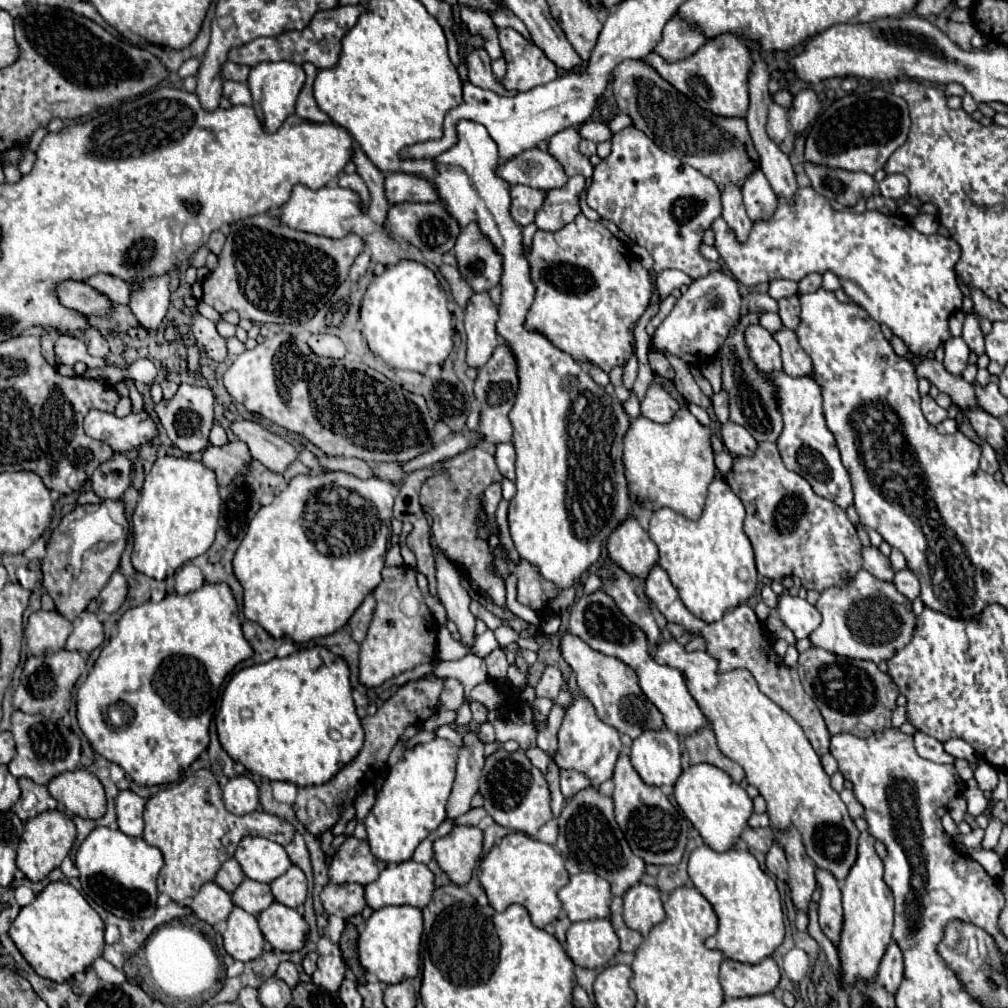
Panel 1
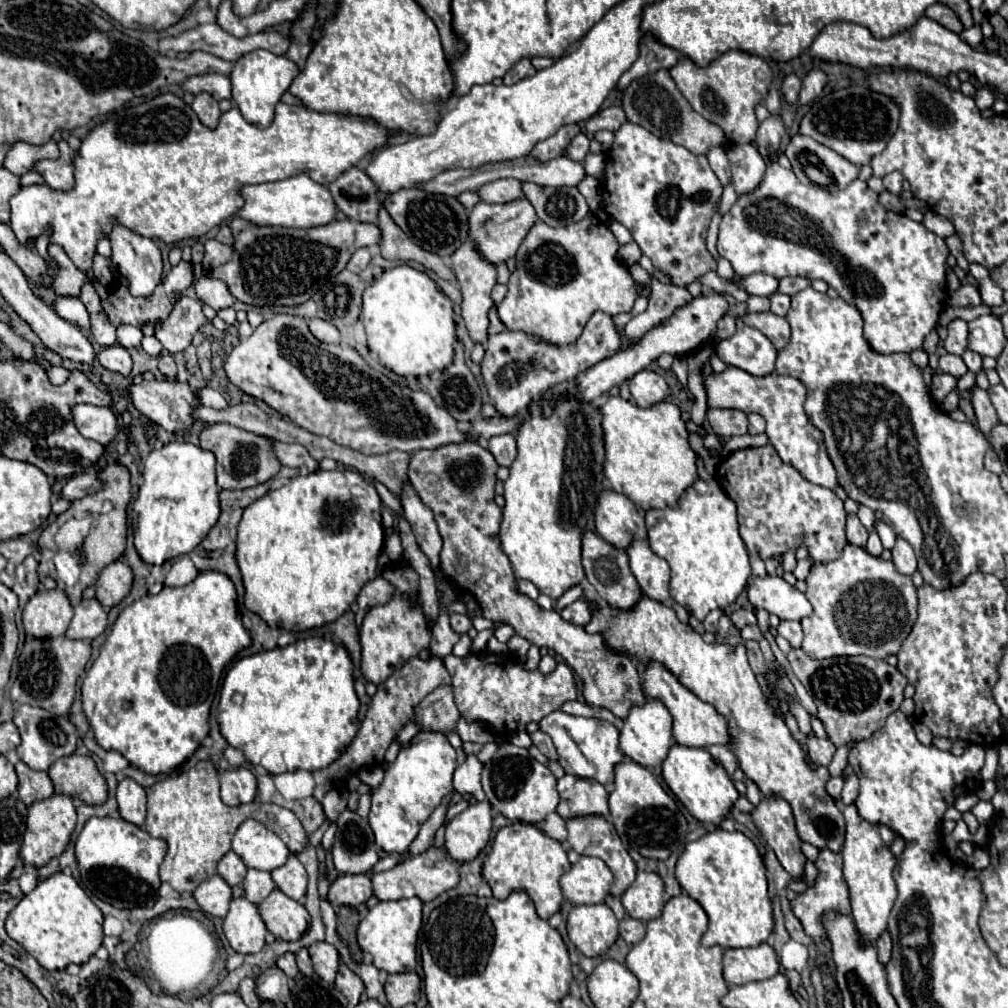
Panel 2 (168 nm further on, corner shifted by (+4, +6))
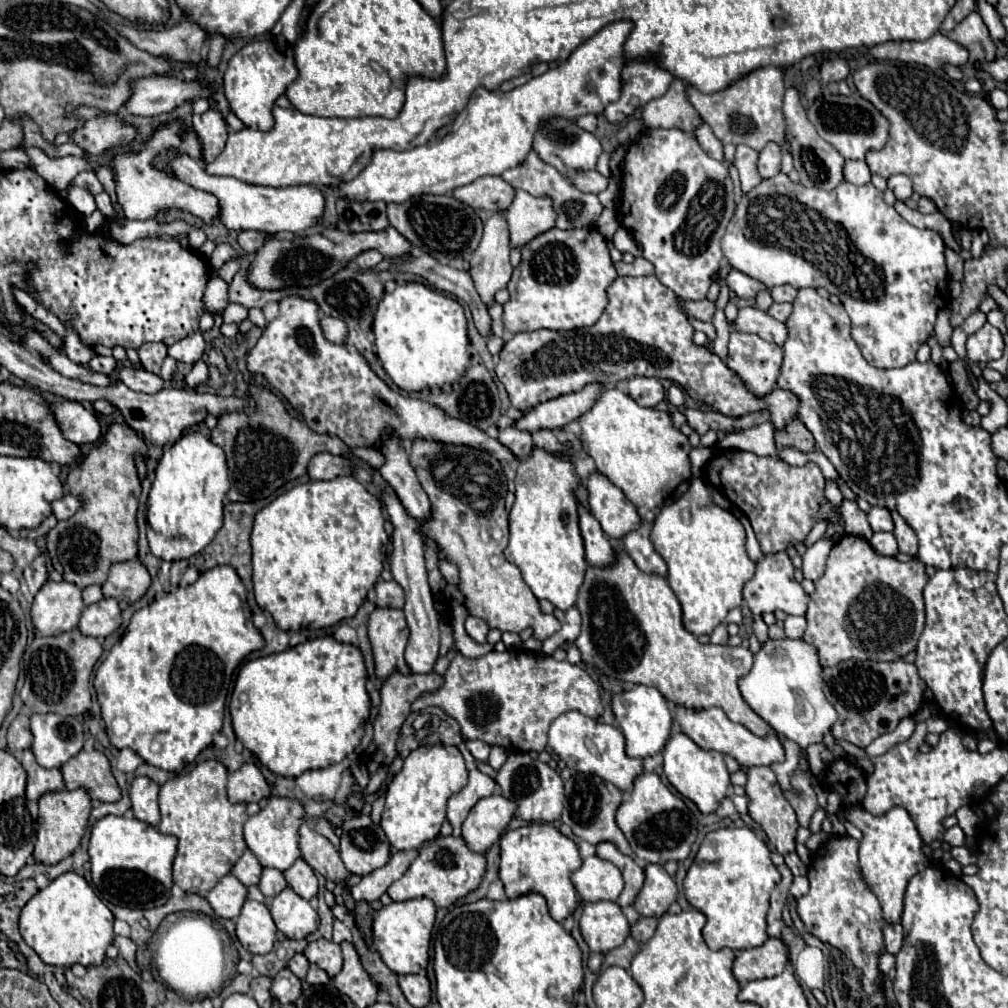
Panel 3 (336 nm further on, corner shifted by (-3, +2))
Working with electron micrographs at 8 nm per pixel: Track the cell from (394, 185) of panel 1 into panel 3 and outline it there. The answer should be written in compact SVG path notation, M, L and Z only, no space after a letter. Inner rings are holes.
M578 170L578 174L574 174L574 178L570 180L570 184L582 192L592 192L592 194L598 194L602 192L606 186L608 186L608 178L598 174L596 170L588 170L588 172L582 172Z

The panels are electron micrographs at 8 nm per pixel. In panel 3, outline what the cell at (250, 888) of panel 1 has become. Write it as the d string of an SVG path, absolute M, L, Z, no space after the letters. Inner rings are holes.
M264 868L264 870L262 870L258 888L260 888L260 892L262 892L266 898L274 898L274 896L280 894L286 886L288 886L288 884L286 884L284 874L282 874L280 870L274 870L274 868Z

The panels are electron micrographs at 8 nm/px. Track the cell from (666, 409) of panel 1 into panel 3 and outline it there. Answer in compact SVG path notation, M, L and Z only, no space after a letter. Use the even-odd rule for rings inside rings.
M632 378L628 380L628 394L640 406L656 406L666 398L664 386L656 378Z

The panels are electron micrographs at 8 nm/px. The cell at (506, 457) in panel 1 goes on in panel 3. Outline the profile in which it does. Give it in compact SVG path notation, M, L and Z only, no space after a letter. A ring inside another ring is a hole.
M508 426L506 430L502 430L498 436L498 442L502 442L518 460L528 458L532 452L532 446L534 446L532 436L524 430L514 428L514 426Z

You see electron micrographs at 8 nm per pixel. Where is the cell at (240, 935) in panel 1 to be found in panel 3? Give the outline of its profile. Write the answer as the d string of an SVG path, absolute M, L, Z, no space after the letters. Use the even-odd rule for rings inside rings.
M246 900L236 918L236 936L240 944L252 954L268 954L276 942L276 926L262 902Z

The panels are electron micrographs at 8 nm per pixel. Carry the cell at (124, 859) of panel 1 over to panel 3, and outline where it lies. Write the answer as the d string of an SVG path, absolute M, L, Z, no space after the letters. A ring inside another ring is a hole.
M104 816L92 826L90 834L90 872L100 896L124 908L156 908L168 902L172 888L172 862L178 840L160 834L154 826L136 818Z

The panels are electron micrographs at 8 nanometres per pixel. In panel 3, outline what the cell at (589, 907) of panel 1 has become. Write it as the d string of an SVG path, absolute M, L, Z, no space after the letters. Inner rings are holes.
M598 856L586 858L570 880L582 902L616 900L624 888L620 870Z

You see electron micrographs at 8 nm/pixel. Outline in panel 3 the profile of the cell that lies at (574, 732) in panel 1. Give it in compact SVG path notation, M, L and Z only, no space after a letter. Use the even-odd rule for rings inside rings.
M572 710L560 714L548 730L548 744L558 754L560 760L566 762L570 770L596 774L606 782L612 782L618 790L628 792L632 790L632 782L638 774L642 774L642 760L628 758L624 752L624 734L620 728L604 724L594 718L586 718L582 712Z

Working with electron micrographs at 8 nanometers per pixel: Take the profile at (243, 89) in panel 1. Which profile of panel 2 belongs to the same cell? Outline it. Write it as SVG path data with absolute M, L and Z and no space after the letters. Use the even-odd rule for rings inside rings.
M197 74L197 76L189 76L185 82L181 82L181 90L189 92L193 96L197 96L201 92L207 92L215 100L231 98L231 82L223 74Z

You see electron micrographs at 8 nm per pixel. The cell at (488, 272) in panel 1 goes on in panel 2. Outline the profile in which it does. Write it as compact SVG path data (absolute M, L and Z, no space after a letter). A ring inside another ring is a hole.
M525 196L517 198L513 202L505 202L505 204L479 202L469 216L469 238L473 242L477 242L477 248L483 252L483 256L491 264L501 264L501 262L505 262L505 258L515 256L519 244L523 242L523 238L527 236L529 228L535 222L537 222L535 208L531 206L531 202Z

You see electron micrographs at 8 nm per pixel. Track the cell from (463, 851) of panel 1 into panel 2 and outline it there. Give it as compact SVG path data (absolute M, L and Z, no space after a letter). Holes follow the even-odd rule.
M487 800L471 804L445 826L445 846L457 862L473 860L491 836L491 804Z

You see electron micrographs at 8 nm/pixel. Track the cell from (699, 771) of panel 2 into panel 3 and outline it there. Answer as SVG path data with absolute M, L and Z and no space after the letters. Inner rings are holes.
M674 732L670 736L662 754L664 754L664 774L666 774L668 782L682 796L690 798L702 814L714 814L718 810L720 802L728 796L728 790L732 786L730 772L726 770L722 754L714 752L714 750L702 750L682 732Z

